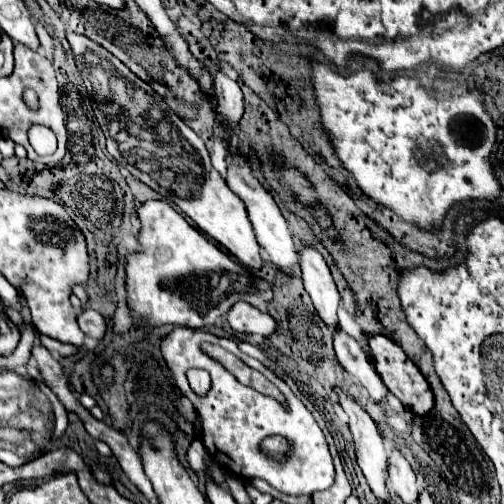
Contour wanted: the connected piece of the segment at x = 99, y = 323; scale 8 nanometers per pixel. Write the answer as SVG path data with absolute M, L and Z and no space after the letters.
M82 310L80 314L78 314L78 322L80 322L80 328L84 330L84 334L86 336L90 336L90 338L104 338L104 334L106 334L106 320L104 320L104 316L100 314L100 312L96 312L96 310Z

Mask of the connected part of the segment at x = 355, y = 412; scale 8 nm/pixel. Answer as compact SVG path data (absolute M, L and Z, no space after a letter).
M334 386L340 406L350 418L350 430L354 436L358 466L362 468L372 492L384 502L386 500L386 466L388 452L384 450L384 440L378 432L376 422L370 414L340 386Z

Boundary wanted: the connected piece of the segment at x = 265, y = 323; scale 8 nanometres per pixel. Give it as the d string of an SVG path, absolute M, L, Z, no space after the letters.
M236 302L228 310L228 324L236 332L246 332L246 334L260 334L260 336L270 336L276 330L276 322L270 314L260 312L248 302Z

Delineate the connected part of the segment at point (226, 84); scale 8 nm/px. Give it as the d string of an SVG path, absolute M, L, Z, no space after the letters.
M222 68L214 74L214 86L216 86L216 100L218 100L218 114L222 122L230 124L236 128L242 112L244 112L244 102L242 102L242 90L236 80L232 80Z

